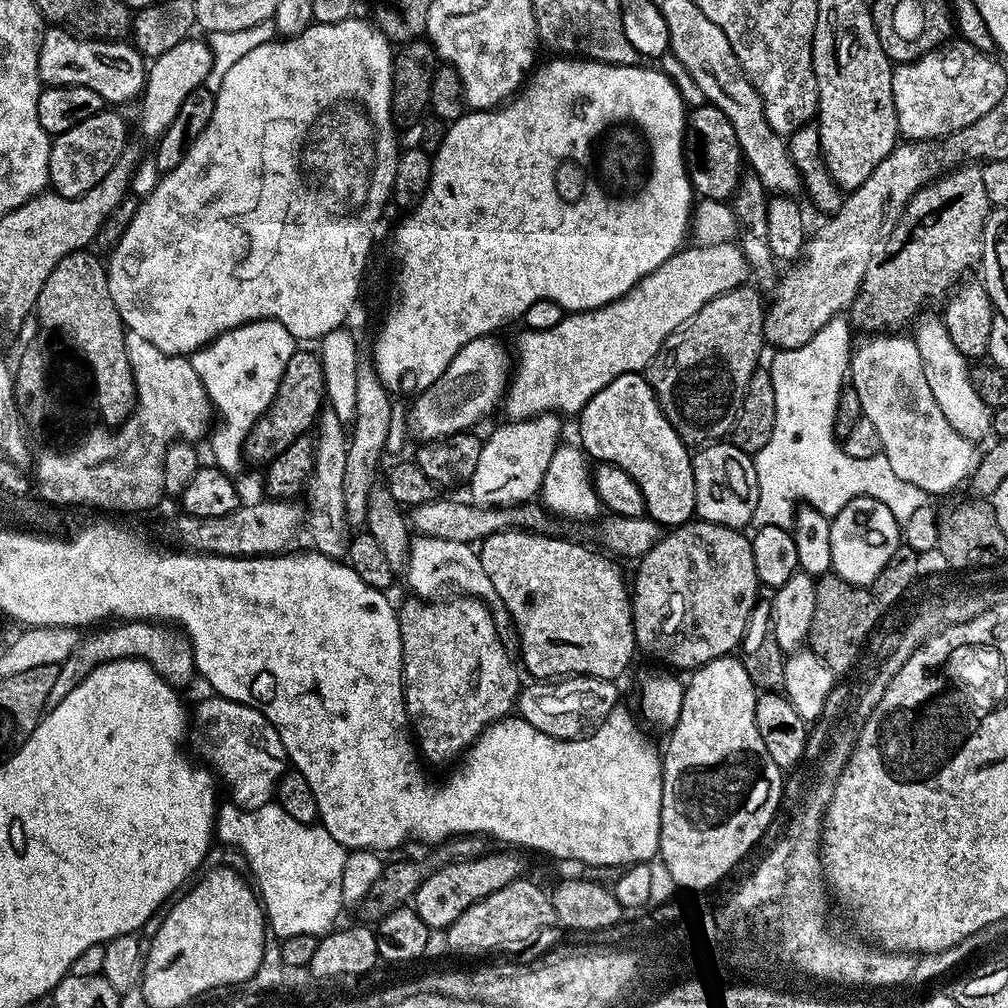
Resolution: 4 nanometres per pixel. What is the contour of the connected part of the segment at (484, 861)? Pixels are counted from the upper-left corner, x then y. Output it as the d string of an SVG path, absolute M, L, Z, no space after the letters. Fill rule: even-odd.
M485 851L482 856L473 860L458 860L438 868L433 868L418 886L414 897L414 909L418 918L429 930L447 930L474 902L494 894L494 890L502 890L502 886L510 886L510 882L521 879L525 875L524 860L515 856L515 851Z

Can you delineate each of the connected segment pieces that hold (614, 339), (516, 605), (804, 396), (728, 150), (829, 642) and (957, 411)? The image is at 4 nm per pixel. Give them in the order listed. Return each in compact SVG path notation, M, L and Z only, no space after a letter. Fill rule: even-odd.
M739 243L719 244L709 248L688 246L666 262L662 262L658 270L643 276L639 284L634 285L625 296L618 298L613 304L589 312L565 315L564 320L550 330L524 330L516 344L516 352L514 348L514 375L502 401L502 412L504 408L505 414L508 415L505 417L509 421L531 420L541 414L580 413L586 402L590 402L590 398L594 398L598 390L610 386L614 378L631 372L643 373L658 354L658 350L662 350L670 334L674 334L692 320L694 314L698 314L698 310L706 306L706 302L741 287L749 276L750 269Z
M509 530L506 532L499 532L498 534L490 534L486 539L479 541L478 551L480 554L480 561L482 562L482 570L486 570L486 578L490 578L490 582L494 586L494 590L496 591L496 600L499 603L504 603L504 608L506 611L512 615L512 620L516 623L516 632L520 635L520 656L524 659L523 667L526 669L528 667L529 677L532 678L591 678L594 680L611 680L613 682L619 681L619 676L623 674L624 671L628 668L628 663L632 660L632 655L637 655L638 649L636 647L636 639L634 638L634 626L632 625L632 602L630 599L629 589L624 588L624 576L619 572L618 569L615 568L614 565L611 564L610 561L607 560L609 557L605 555L603 551L595 552L592 548L587 548L584 544L575 544L572 540L559 540L556 536L548 536L549 534L541 534L539 532L529 532L527 530Z
M845 315L835 316L806 346L777 351L768 369L774 382L775 424L770 442L755 453L758 498L755 523L791 529L798 511L796 500L816 508L826 517L840 513L854 498L869 496L886 502L894 518L903 522L926 502L926 493L902 482L884 455L850 458L830 429L826 406L834 408L845 385L851 363L852 324Z
M705 102L700 107L693 107L686 116L686 163L688 165L688 180L692 184L692 191L697 197L705 200L727 201L736 187L740 184L742 175L742 155L738 142L738 135L730 120L722 110Z
M835 574L822 575L816 580L815 609L813 622L807 636L807 647L833 674L848 672L860 656L860 647L876 628L882 616L878 602L874 602L867 587L846 582Z
M923 315L915 325L914 339L919 350L919 357L923 360L923 370L930 385L930 392L943 416L954 430L958 430L963 437L978 444L992 431L991 409L987 408L972 382L972 368L969 359L954 345L949 332L939 316Z

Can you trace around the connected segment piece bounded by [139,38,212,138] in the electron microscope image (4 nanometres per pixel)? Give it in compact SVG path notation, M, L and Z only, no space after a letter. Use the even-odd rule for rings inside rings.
M189 38L178 42L178 46L166 50L166 54L155 57L146 72L144 90L140 104L140 132L144 136L159 138L174 122L174 114L178 114L178 106L186 99L190 90L201 87L210 72L211 50L203 39Z

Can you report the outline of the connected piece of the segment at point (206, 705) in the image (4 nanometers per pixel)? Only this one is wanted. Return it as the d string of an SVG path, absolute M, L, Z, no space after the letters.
M209 695L209 700L204 700L196 708L196 716L200 720L216 720L213 724L204 724L196 732L196 744L205 756L207 767L228 787L227 794L233 804L246 811L258 810L259 807L273 803L276 787L290 761L286 750L282 746L282 738L278 738L278 730L270 726L270 722L256 708L227 700L224 696Z

